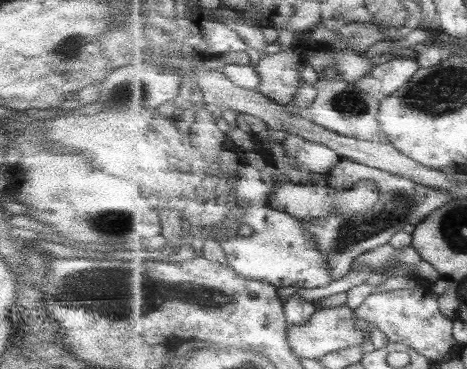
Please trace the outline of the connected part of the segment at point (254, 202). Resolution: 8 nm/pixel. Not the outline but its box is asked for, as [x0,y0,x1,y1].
[219,164,333,289]

